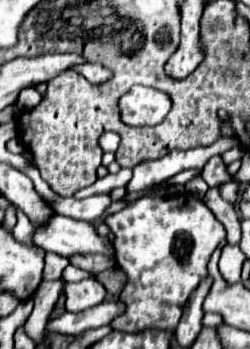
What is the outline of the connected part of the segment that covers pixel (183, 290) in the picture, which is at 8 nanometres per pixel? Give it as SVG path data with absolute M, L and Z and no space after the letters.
M147 193L104 222L113 233L117 267L127 275L127 283L119 295L125 311L111 321L111 329L127 333L137 333L147 327L175 329L185 301L201 279L207 277L209 257L225 239L225 227L215 219L211 209L191 193L163 197Z

